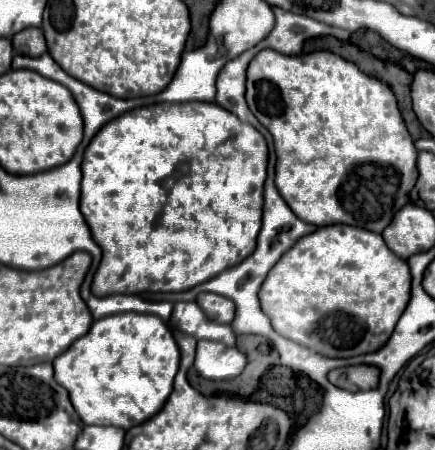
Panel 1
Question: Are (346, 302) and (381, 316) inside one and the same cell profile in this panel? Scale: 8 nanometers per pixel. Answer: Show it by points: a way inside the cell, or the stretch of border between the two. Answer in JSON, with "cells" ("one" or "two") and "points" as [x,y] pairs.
{"cells":"one","points":[[364,312]]}

